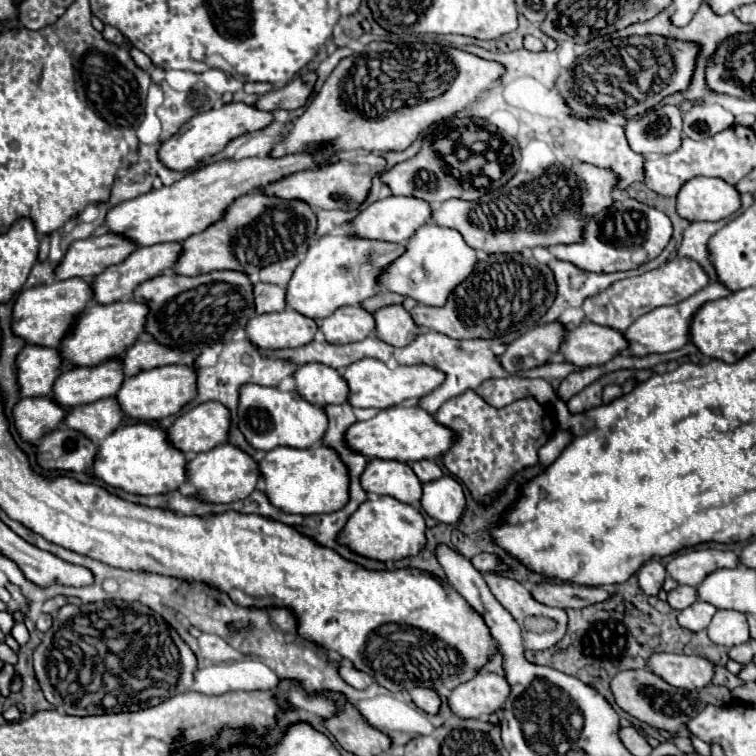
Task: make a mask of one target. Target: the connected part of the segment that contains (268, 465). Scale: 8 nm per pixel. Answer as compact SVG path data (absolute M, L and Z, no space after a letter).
M316 443L308 449L294 447L276 447L266 453L266 457L258 463L260 479L264 481L264 495L284 513L300 513L300 515L316 515L316 513L332 513L346 505L348 501L348 469L338 459L338 455Z

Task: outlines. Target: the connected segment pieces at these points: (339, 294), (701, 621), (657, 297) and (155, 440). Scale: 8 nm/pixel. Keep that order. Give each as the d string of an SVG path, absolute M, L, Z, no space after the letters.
M324 237L308 247L306 257L294 269L292 279L286 285L286 303L294 311L310 317L324 319L332 315L338 307L358 305L378 291L378 275L382 269L404 253L404 245L368 241L360 237Z
M694 601L690 607L686 607L678 613L678 623L690 631L702 631L708 627L714 613L716 613L714 605L704 603L704 601Z
M674 259L644 275L612 283L606 291L588 297L588 301L584 301L584 305L582 305L582 311L584 311L586 319L596 325L624 331L624 329L628 329L628 325L632 325L632 321L642 317L644 313L648 313L660 305L676 305L676 303L688 299L690 295L698 293L706 285L708 285L708 275L700 269L698 263L694 263L692 259Z
M132 423L122 425L110 433L102 445L98 445L94 457L94 477L104 481L110 487L122 489L134 495L160 495L176 491L178 485L186 481L186 455L178 449L172 449L164 441L164 431L150 423Z

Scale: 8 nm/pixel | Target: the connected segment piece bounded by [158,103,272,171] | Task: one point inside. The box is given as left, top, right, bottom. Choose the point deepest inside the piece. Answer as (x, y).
(205, 134)

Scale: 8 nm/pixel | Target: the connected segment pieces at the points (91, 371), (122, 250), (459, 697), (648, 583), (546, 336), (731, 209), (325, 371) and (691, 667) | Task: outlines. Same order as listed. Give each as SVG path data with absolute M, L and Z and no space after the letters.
M110 359L94 367L66 369L54 381L52 401L64 409L86 405L112 397L116 389L120 389L120 381L124 381L124 373L118 359Z
M104 233L100 237L88 237L82 241L74 241L64 259L56 265L56 279L92 279L102 273L106 267L122 263L136 245L132 245L124 237L116 237L114 233Z
M476 673L472 681L452 689L448 695L448 707L458 719L476 719L498 711L508 695L510 685L502 675Z
M648 561L638 569L638 585L646 595L658 595L666 577L666 569L660 561Z
M548 323L530 329L516 341L506 345L506 351L498 357L500 365L508 373L532 369L544 365L550 355L558 353L560 341L564 337L564 325Z
M694 177L676 195L676 213L686 221L720 221L740 209L736 187L714 177Z
M320 363L300 365L292 375L296 381L296 391L312 405L324 407L330 403L346 403L348 399L348 385L338 375L336 369Z
M654 653L648 657L648 669L668 681L672 687L700 689L712 681L714 667L708 659L696 655Z

